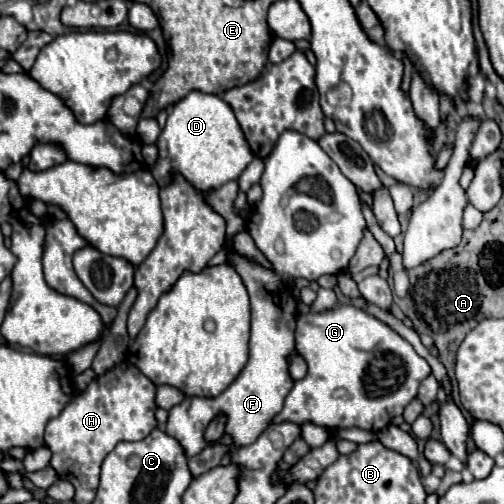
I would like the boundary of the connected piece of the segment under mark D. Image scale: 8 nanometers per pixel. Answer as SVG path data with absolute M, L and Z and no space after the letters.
M190 92L172 106L156 146L158 160L152 166L152 176L158 186L168 182L170 172L180 172L200 190L220 188L228 180L238 180L254 158L232 108L221 96L204 92Z

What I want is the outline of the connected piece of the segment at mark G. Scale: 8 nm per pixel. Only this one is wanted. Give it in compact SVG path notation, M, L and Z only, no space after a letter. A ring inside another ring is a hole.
M338 304L326 312L308 312L306 316L298 316L296 328L296 348L300 356L308 364L306 378L298 380L290 394L286 396L282 412L272 422L314 422L318 426L328 428L350 428L358 426L370 432L378 432L394 416L402 416L404 408L412 398L416 398L420 382L430 374L428 362L416 354L416 350L390 326L364 312L362 308L350 304ZM374 352L382 352L396 358L372 358L378 356Z

